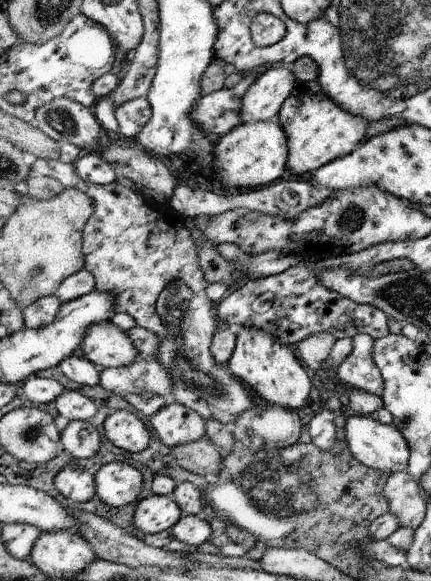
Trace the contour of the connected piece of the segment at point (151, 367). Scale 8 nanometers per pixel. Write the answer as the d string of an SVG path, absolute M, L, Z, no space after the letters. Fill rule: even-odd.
M139 355L134 364L119 368L104 368L99 375L99 383L116 395L154 392L171 398L174 379L154 357Z

